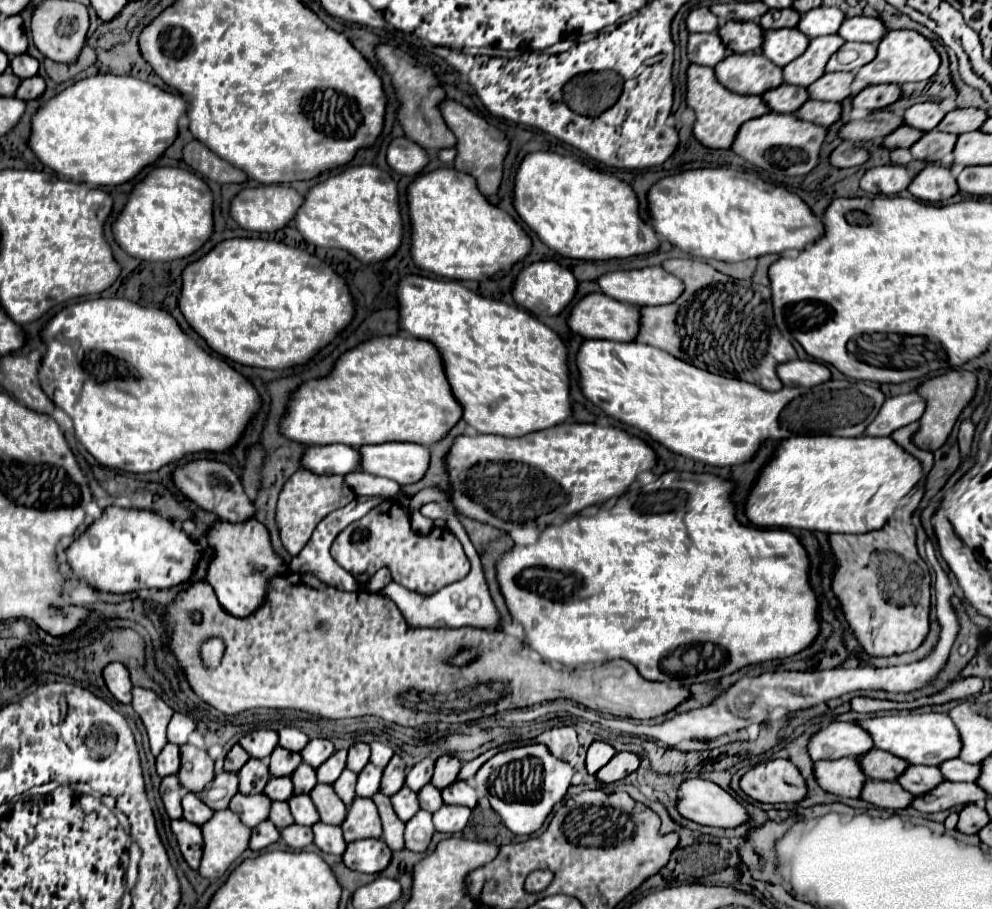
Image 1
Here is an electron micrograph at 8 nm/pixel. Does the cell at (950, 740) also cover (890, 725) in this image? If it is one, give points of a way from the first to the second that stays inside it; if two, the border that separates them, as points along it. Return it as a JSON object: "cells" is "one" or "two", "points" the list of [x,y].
{"cells":"one","points":[[920,735]]}

